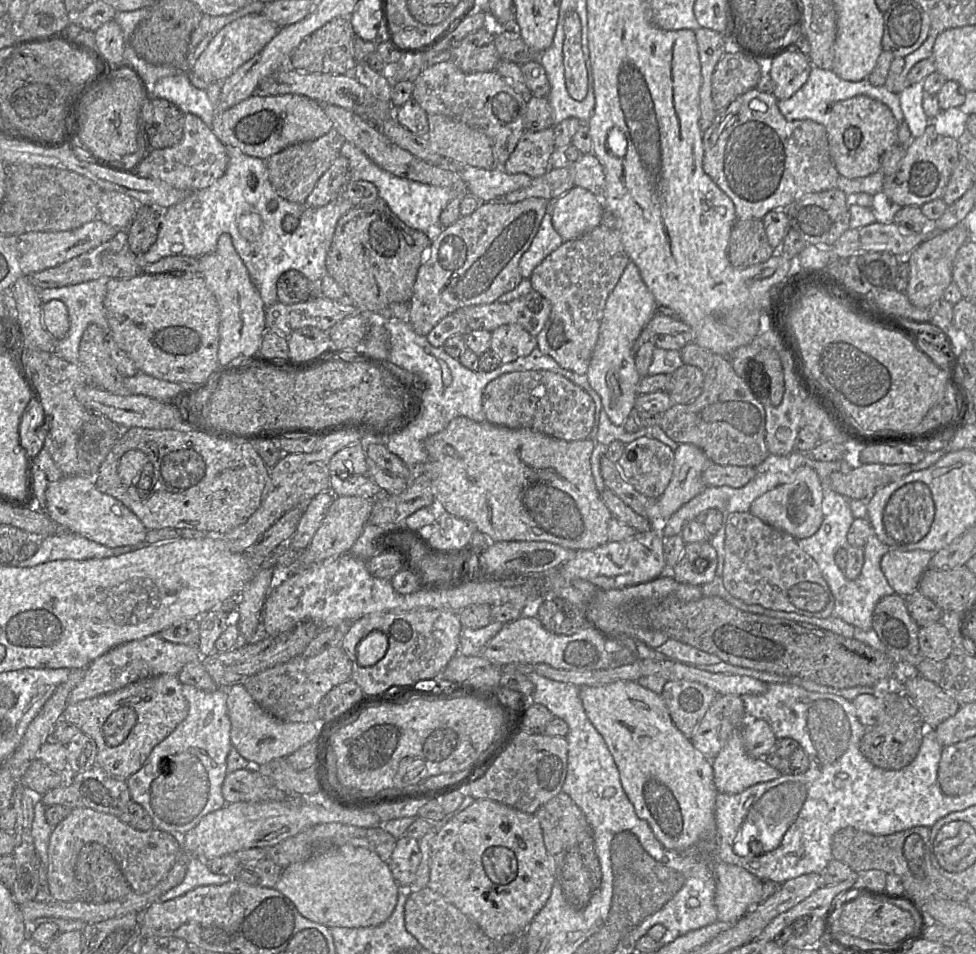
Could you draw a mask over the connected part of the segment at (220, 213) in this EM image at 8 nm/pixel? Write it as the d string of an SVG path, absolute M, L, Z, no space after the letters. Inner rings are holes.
M226 146L229 162L225 173L209 187L190 192L181 202L162 210L157 240L142 256L137 256L143 264L155 263L168 256L188 256L199 258L212 253L217 248L221 234L231 236L233 246L246 266L257 287L265 308L276 303L277 280L288 270L297 270L309 282L319 283L326 272L326 257L339 219L354 206L342 194L326 206L307 207L305 203L290 202L280 197L272 188L269 180L266 160L244 154L233 146ZM277 202L277 208L269 211L267 204ZM287 215L300 216L298 226L290 233L282 229L282 221Z

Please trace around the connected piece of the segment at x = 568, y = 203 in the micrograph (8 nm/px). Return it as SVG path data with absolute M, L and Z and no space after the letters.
M573 187L550 204L552 225L564 242L576 239L600 226L602 201L591 191Z

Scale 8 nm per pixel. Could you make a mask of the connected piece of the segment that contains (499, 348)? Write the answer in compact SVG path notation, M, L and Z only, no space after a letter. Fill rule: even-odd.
M518 324L501 325L492 331L490 349L506 364L529 355L537 347L536 337Z

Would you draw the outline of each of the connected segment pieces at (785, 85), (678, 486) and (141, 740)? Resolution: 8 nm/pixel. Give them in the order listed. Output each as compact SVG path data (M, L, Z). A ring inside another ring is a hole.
M783 51L773 57L769 75L772 78L775 87L773 95L778 100L790 98L796 93L808 80L813 65L807 55L797 51Z
M679 443L674 450L672 478L665 491L660 496L650 500L645 517L653 525L662 525L705 488L701 475L711 463L713 462L697 446Z
M176 675L141 679L115 692L69 704L63 719L95 741L96 766L126 781L142 767L153 748L187 717L189 706L182 686Z

